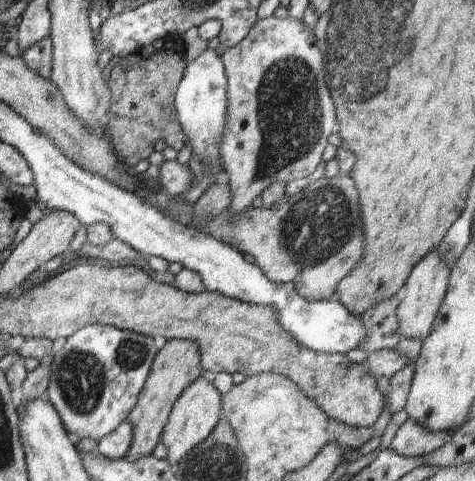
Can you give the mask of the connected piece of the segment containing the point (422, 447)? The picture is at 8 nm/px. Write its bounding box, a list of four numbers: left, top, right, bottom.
[389,419,456,460]

